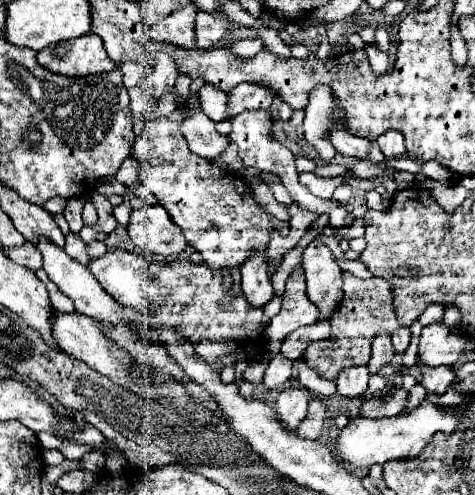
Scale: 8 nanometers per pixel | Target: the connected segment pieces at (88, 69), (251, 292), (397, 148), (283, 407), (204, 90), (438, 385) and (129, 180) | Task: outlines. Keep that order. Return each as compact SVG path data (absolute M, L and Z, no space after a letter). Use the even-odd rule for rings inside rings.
M96 34L46 46L38 52L38 64L62 76L92 76L114 70L114 62L106 58L102 38Z
M254 252L242 264L242 292L248 298L248 302L256 306L264 306L274 296L262 252Z
M388 130L384 132L378 140L378 146L380 150L384 152L384 156L390 160L390 158L402 158L406 154L406 148L404 148L404 136L402 132L398 130Z
M292 386L278 394L276 412L288 430L296 430L300 420L306 416L310 390L304 386Z
M204 84L200 88L200 102L202 102L202 112L210 120L226 120L226 106L228 106L228 94L222 92L220 88L212 84Z
M416 362L416 366L422 372L420 384L434 394L444 394L450 384L454 384L454 372L450 366L426 366L422 362Z
M126 158L124 162L122 162L122 168L118 168L118 172L116 172L116 180L118 182L122 182L122 184L126 184L126 186L132 186L134 182L136 182L136 176L138 176L138 168L134 166L134 160L132 158Z

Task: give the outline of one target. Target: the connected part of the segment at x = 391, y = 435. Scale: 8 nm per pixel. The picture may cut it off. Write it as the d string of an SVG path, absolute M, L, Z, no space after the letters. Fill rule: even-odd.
M424 400L418 408L408 414L400 414L394 418L354 418L340 430L334 442L334 452L340 460L346 462L346 468L370 468L372 464L384 464L386 460L414 458L422 452L426 442L434 432L450 434L458 424L458 414L450 410L442 410L436 404Z

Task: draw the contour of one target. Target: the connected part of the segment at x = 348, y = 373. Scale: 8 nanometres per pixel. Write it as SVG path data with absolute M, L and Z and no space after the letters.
M350 366L346 370L342 370L336 378L336 386L338 386L338 394L340 396L364 396L368 390L368 366Z

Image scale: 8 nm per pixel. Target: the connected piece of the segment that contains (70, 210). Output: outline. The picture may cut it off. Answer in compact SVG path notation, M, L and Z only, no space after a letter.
M70 198L68 200L68 206L66 206L66 210L64 210L64 218L66 218L66 222L70 224L70 230L72 232L80 232L80 228L84 226L84 222L82 222L82 208L84 208L84 198Z

